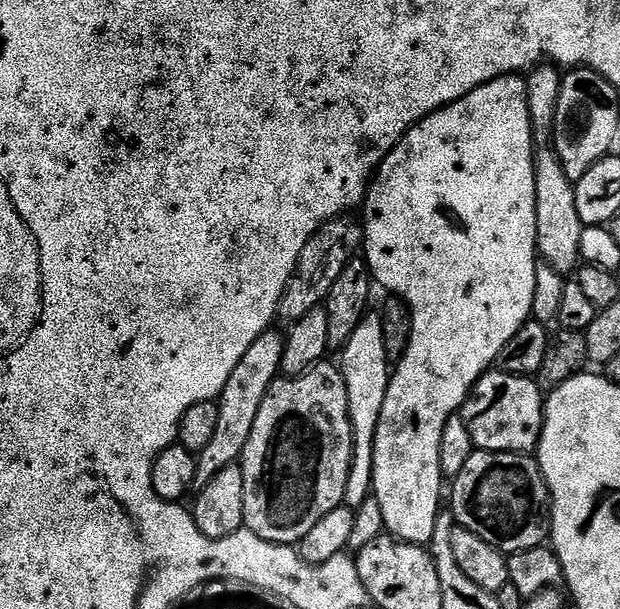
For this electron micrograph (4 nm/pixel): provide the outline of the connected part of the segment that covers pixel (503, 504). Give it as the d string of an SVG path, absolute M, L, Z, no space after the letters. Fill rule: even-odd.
M473 449L470 460L466 460L462 472L458 472L458 476L451 479L450 486L452 486L450 513L455 525L464 526L470 532L474 532L474 536L482 536L486 544L498 548L505 556L517 554L526 548L545 545L549 541L552 528L552 504L539 461L532 454Z

